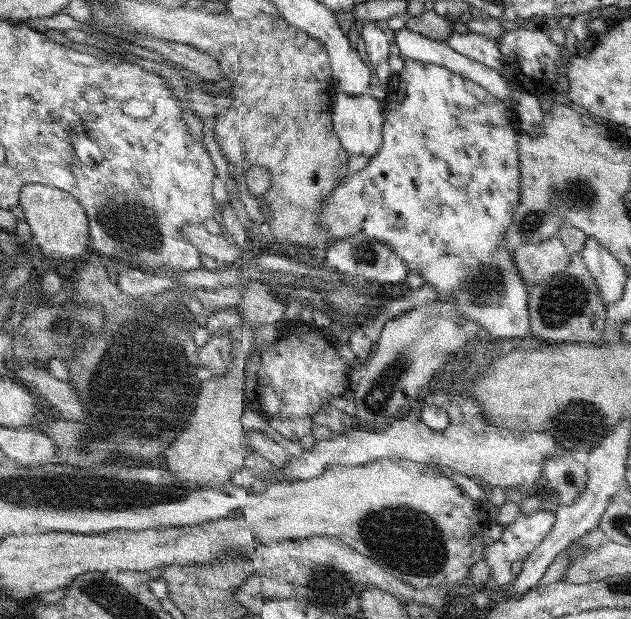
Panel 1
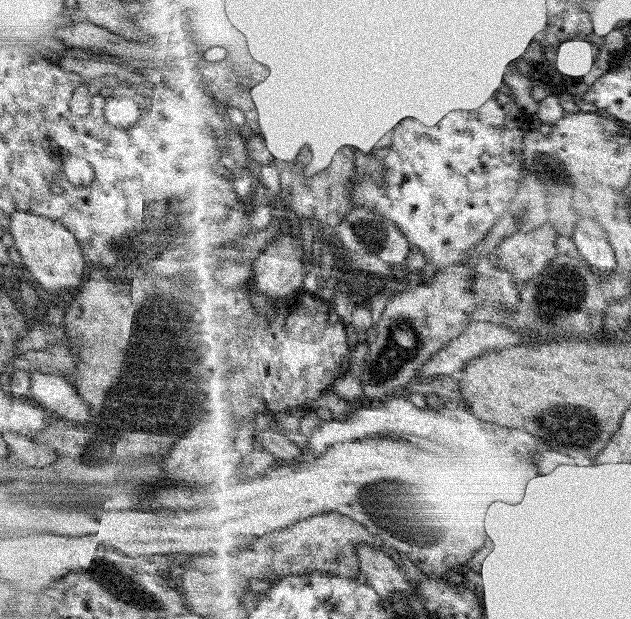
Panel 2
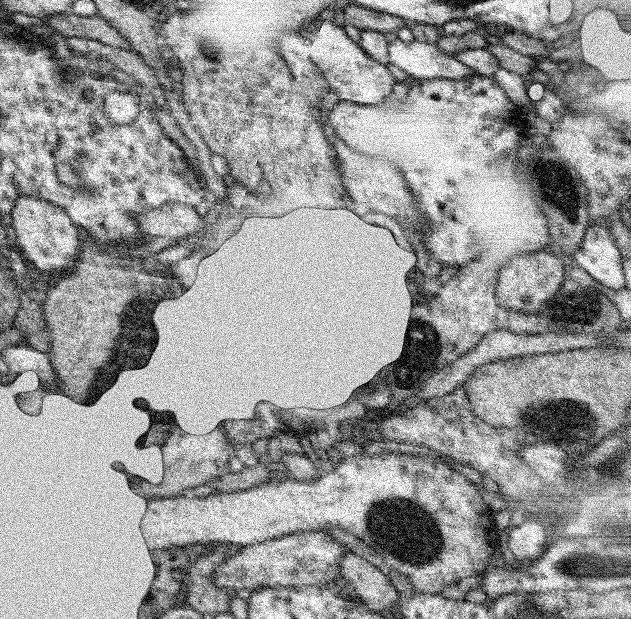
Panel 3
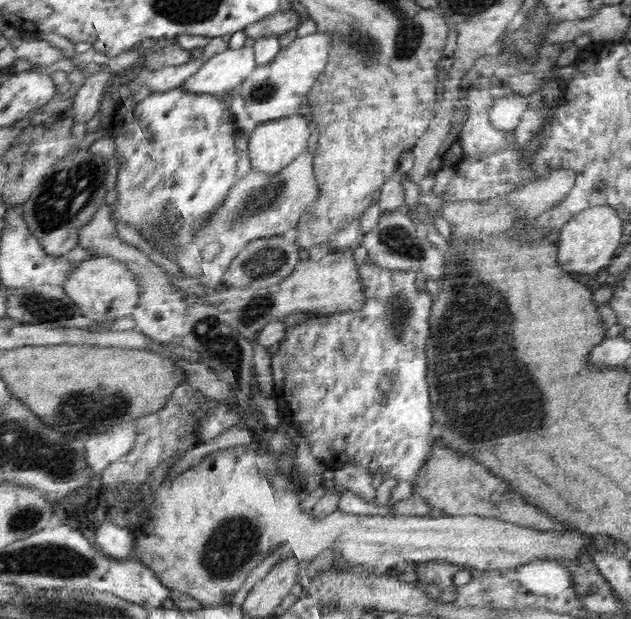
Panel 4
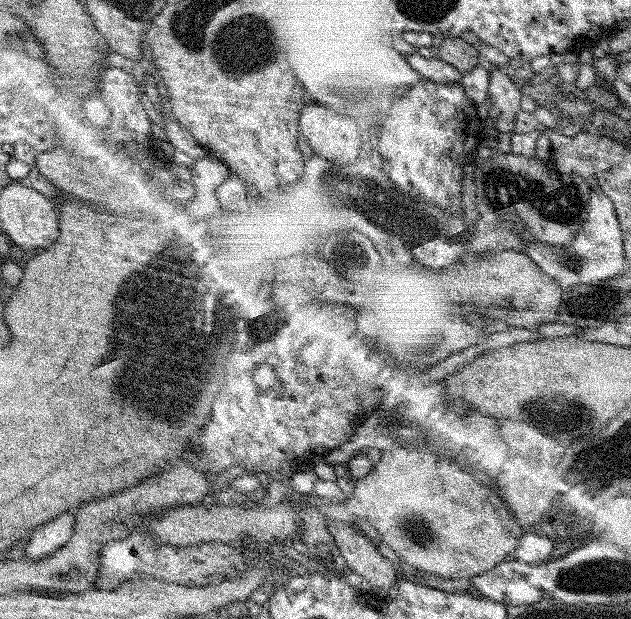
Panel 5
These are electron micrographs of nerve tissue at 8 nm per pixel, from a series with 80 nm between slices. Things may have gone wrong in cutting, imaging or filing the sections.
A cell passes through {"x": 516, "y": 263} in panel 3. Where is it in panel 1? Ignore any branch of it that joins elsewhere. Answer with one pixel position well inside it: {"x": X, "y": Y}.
{"x": 539, "y": 263}

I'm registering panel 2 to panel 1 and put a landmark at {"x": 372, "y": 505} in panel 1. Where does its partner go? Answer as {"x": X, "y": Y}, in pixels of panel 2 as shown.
{"x": 370, "y": 478}

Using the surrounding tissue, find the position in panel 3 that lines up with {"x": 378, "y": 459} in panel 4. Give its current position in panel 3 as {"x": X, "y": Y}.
{"x": 258, "y": 436}

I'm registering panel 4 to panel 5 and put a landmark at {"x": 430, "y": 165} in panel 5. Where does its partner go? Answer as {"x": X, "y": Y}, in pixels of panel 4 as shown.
{"x": 172, "y": 177}

